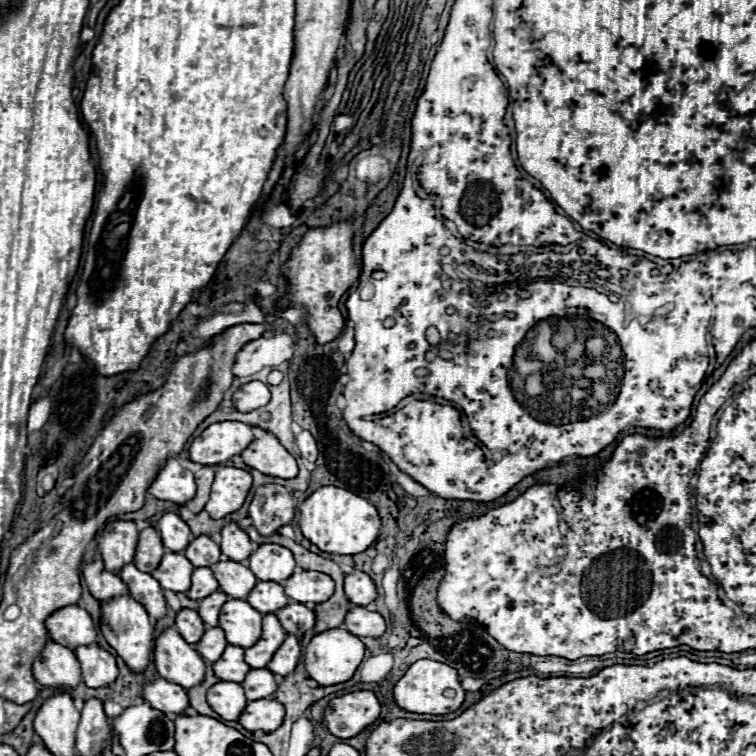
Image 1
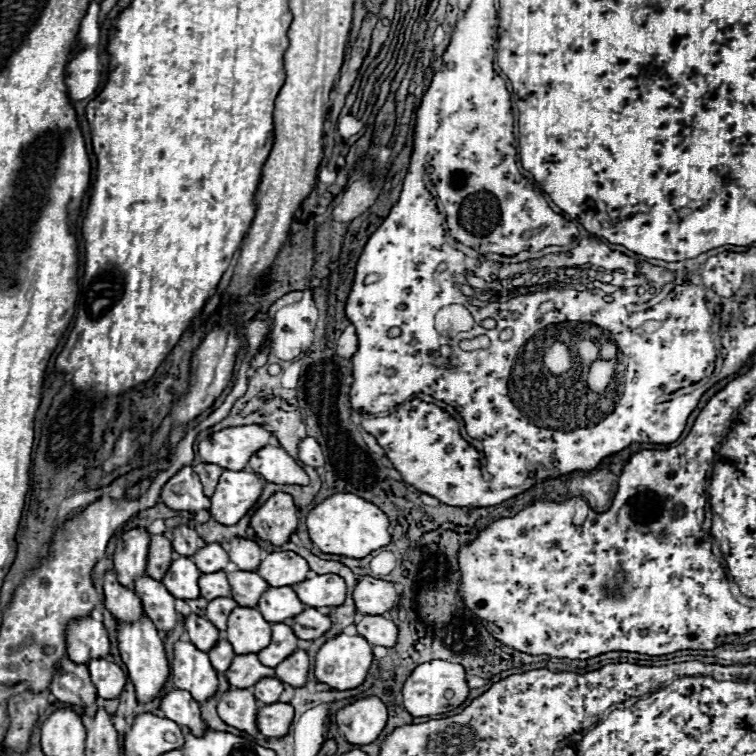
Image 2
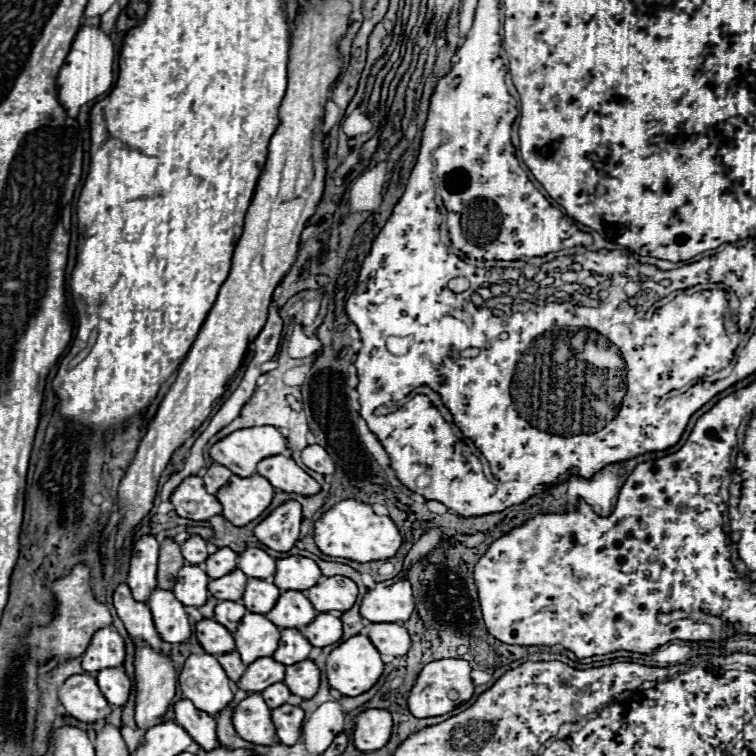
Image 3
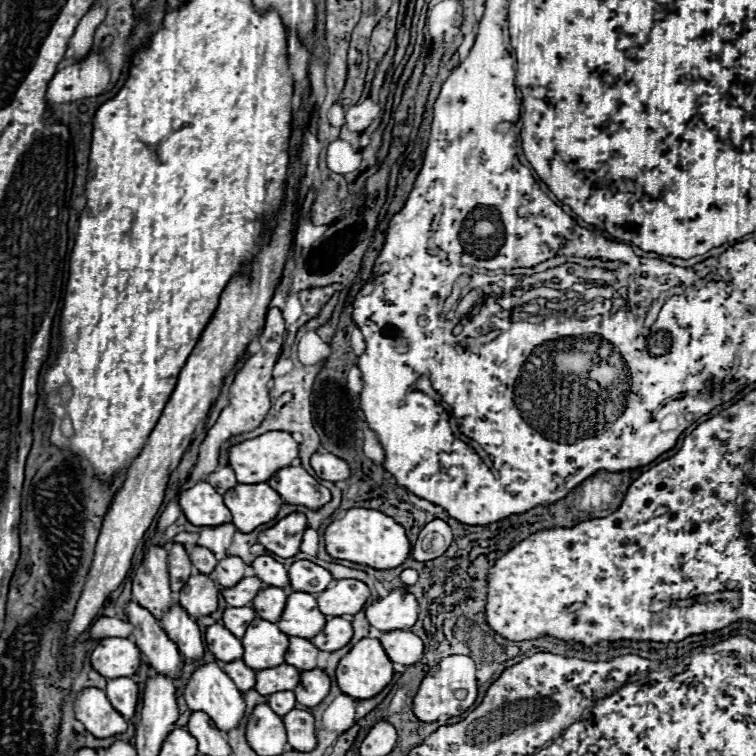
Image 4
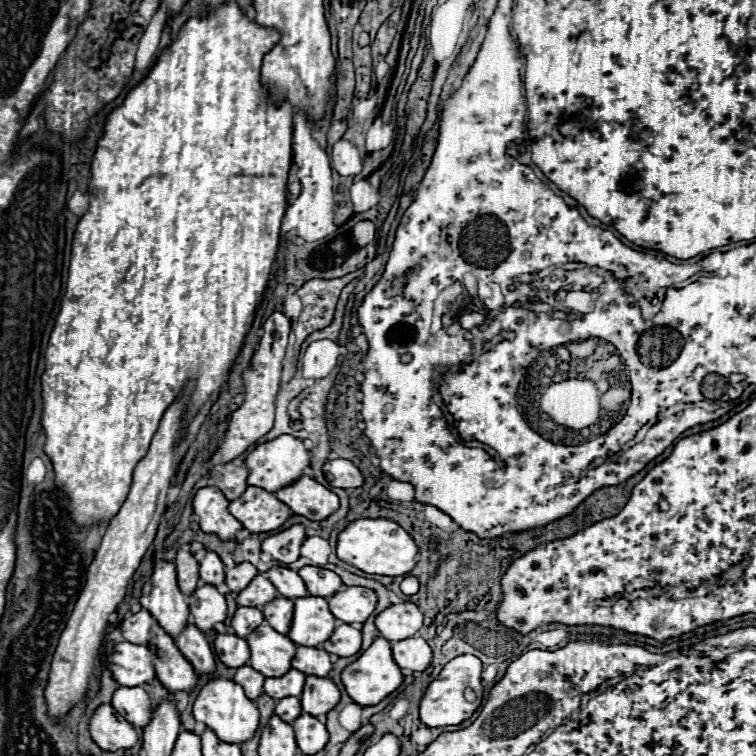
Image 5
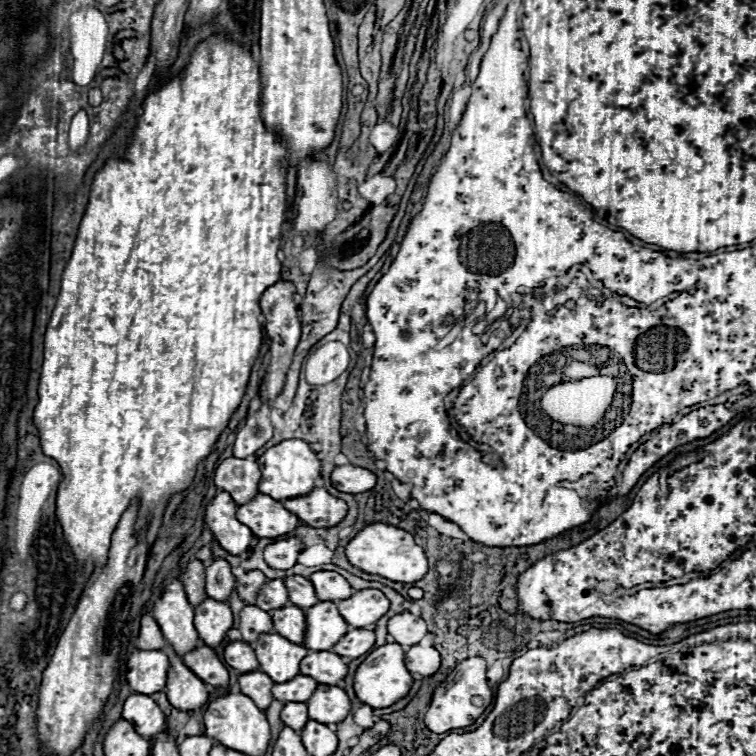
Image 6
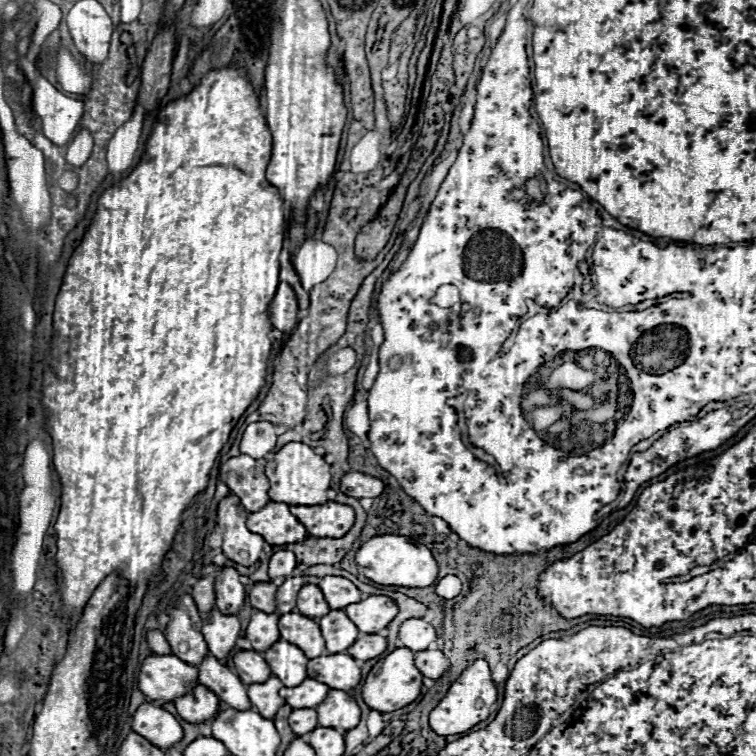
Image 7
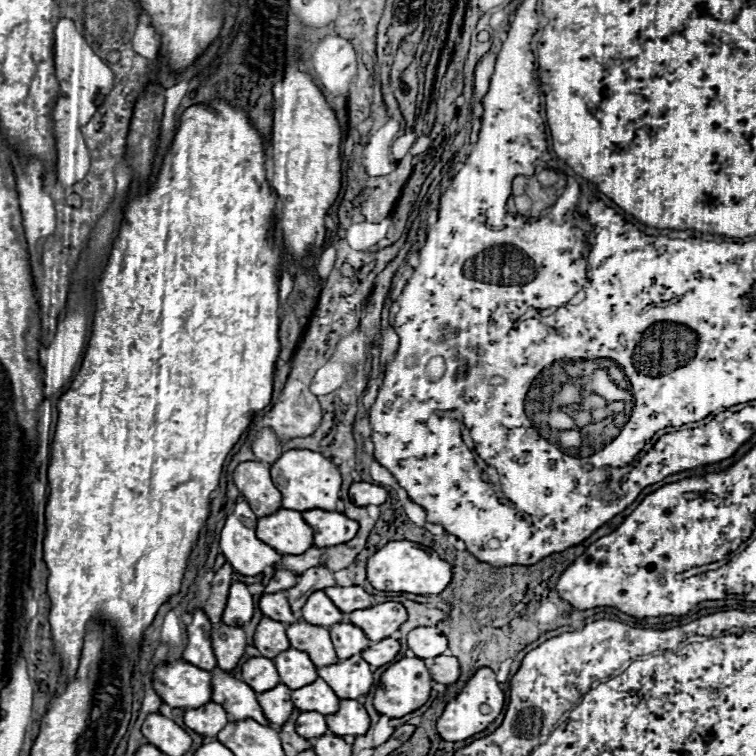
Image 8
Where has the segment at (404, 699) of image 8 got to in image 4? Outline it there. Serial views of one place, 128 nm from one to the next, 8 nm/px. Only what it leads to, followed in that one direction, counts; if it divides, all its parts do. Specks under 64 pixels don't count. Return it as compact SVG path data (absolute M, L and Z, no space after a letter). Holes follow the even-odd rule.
M364 638L354 644L336 668L338 686L356 700L374 698L392 682L392 676L392 662L378 638Z

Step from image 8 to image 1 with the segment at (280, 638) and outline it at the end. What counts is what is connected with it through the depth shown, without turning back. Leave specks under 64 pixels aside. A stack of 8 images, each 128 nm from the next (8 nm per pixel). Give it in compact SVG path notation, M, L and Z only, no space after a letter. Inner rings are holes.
M214 592L210 594L208 598L200 600L200 606L198 606L198 612L204 620L206 626L210 628L216 628L218 626L218 616L220 616L220 608L226 604L228 596L224 592Z

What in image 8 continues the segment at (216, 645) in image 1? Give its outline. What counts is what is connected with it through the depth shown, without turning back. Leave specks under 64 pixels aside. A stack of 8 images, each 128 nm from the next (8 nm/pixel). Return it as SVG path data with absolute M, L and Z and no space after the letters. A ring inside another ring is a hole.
M278 684L276 688L258 694L260 706L264 708L264 716L272 720L274 726L284 726L294 710L294 702L290 698L290 688L284 684Z

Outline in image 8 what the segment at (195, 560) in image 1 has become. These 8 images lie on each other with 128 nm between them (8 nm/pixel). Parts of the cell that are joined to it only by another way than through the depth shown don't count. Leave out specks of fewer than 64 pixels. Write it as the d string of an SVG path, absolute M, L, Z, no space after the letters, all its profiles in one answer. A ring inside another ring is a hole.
M276 592L272 596L268 594L262 594L260 598L260 610L272 618L272 620L280 620L284 624L292 624L292 622L298 622L300 618L296 618L290 610L290 604L288 604L288 598L284 592Z

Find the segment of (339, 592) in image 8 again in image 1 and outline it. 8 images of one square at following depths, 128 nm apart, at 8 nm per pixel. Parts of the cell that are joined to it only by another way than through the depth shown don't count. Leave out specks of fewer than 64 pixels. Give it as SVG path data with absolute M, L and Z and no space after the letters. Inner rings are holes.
M262 544L246 564L252 568L258 580L272 580L278 584L288 580L296 570L294 554L278 544Z

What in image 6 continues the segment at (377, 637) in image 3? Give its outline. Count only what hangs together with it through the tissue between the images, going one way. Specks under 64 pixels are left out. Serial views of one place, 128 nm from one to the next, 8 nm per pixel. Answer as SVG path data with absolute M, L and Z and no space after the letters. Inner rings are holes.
M416 644L416 646L410 646L406 650L406 668L410 672L416 672L416 674L422 674L422 676L432 676L438 668L440 668L440 652L434 648L434 646L422 646L422 644Z

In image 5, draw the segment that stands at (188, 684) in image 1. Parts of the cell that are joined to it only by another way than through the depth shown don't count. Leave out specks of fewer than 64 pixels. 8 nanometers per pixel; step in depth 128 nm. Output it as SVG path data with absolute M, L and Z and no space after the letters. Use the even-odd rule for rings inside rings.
M212 678L204 684L204 688L200 690L196 702L194 702L194 718L202 724L206 724L210 730L214 730L214 734L228 742L228 744L244 744L250 738L254 738L256 730L258 730L258 722L260 722L260 712L256 708L256 702L246 698L242 686L238 686L232 680L224 680L224 678Z

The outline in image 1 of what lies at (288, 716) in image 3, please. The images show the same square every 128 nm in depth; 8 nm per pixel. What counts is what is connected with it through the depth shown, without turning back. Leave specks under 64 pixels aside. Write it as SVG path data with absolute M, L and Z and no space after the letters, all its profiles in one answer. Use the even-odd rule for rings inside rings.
M254 700L248 702L246 710L240 716L240 724L250 730L262 730L262 732L274 732L284 722L286 710L276 700Z

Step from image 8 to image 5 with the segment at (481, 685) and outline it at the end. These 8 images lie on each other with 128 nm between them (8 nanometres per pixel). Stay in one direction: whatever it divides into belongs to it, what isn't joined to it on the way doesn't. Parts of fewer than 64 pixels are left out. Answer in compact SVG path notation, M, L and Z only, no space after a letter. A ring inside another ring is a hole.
M462 654L456 656L454 660L450 660L444 670L440 672L440 676L428 686L422 702L420 702L420 720L428 726L428 728L440 728L440 726L456 726L462 724L464 720L468 720L482 704L482 662L480 658L472 656L472 654ZM472 688L478 696L476 702L468 702L464 698L464 690Z

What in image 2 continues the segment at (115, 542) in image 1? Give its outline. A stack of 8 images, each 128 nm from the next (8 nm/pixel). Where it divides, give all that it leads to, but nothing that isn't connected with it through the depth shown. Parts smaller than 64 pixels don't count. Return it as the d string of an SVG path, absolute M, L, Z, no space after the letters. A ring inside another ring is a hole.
M134 528L122 534L122 546L114 554L114 572L120 584L134 590L134 582L146 576L150 534L146 528Z

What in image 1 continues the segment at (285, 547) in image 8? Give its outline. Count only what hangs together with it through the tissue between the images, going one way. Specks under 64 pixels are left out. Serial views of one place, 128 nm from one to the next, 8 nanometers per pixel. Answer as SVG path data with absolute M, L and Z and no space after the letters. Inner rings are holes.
M220 466L216 470L212 494L210 494L210 500L206 502L204 510L214 520L220 520L220 518L224 518L224 516L242 508L250 488L252 488L250 472L240 470L240 468Z

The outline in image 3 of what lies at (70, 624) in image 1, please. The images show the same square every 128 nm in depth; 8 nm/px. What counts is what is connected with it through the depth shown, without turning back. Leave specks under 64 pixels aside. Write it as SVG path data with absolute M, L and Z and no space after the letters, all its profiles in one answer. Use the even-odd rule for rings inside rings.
M102 628L92 636L88 650L82 656L82 668L96 674L104 668L120 668L126 660L124 638L114 628Z

